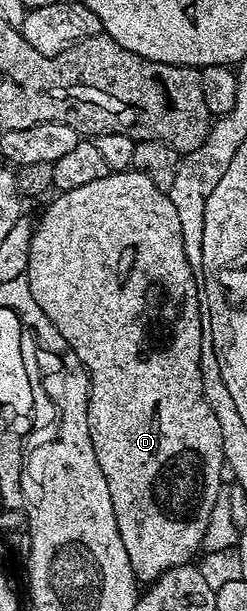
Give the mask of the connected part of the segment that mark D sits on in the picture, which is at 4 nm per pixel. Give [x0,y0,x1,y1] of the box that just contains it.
[25,168,225,584]

